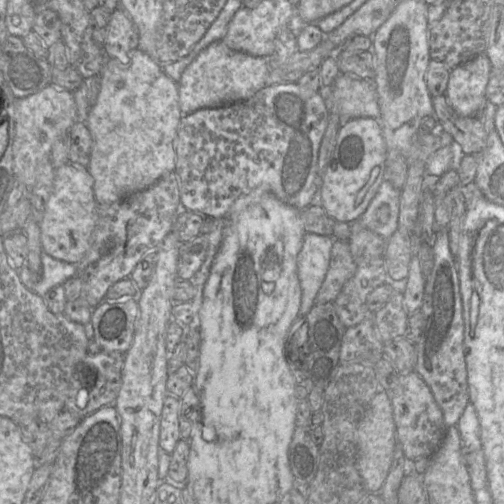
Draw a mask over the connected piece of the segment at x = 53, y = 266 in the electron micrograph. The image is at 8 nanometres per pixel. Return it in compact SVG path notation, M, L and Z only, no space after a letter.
M43 249L40 257L42 263L40 277L32 273L27 265L17 269L22 284L38 296L44 297L53 287L63 285L68 279L76 276L76 264L55 259Z

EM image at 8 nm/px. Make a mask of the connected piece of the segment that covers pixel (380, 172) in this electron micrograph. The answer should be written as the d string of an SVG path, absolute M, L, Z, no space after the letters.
M363 117L348 120L339 130L334 151L321 177L319 196L314 203L321 204L335 221L356 221L366 211L384 181L387 156L388 149L378 119Z

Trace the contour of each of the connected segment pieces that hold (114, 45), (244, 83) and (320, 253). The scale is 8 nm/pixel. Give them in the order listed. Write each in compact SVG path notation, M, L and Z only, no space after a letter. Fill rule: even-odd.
M121 6L113 10L103 45L105 56L119 59L121 55L128 55L138 47L138 39L137 29L126 11Z
M222 40L213 42L188 65L178 83L182 116L199 109L223 107L249 99L266 86L269 72L267 58L232 50Z
M306 232L298 254L297 267L302 296L299 316L307 316L325 280L331 258L333 236Z

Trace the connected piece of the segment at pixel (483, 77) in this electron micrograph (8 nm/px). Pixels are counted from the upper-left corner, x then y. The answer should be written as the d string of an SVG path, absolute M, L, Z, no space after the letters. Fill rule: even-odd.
M486 53L452 69L445 95L458 115L475 117L483 111L491 70Z

